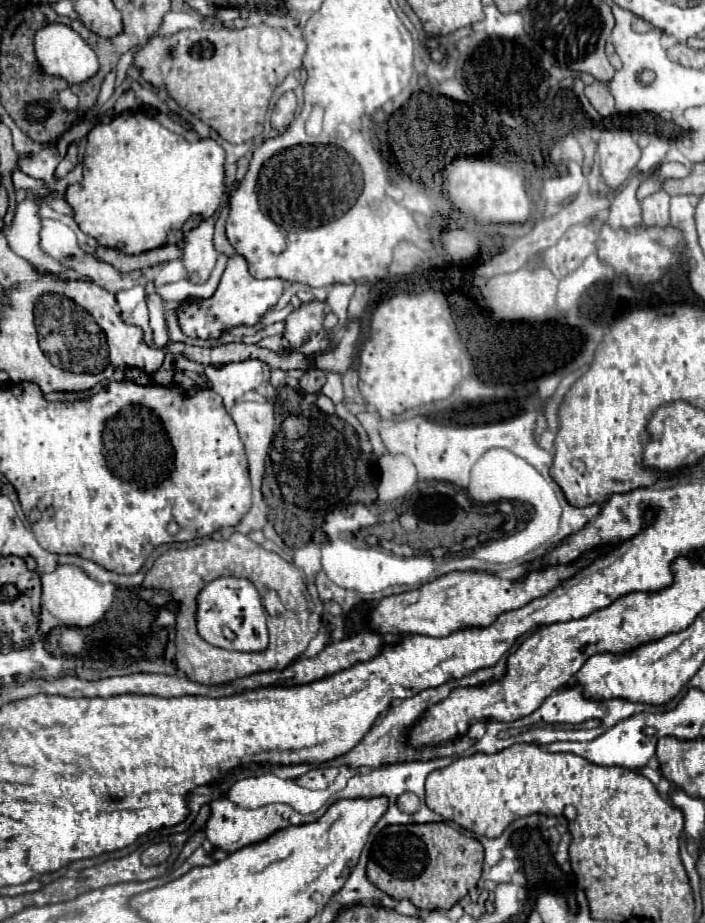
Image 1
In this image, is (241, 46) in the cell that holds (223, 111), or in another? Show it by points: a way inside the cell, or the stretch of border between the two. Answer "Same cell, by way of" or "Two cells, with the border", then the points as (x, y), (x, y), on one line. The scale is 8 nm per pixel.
Same cell, by way of (227, 101), (248, 66)

